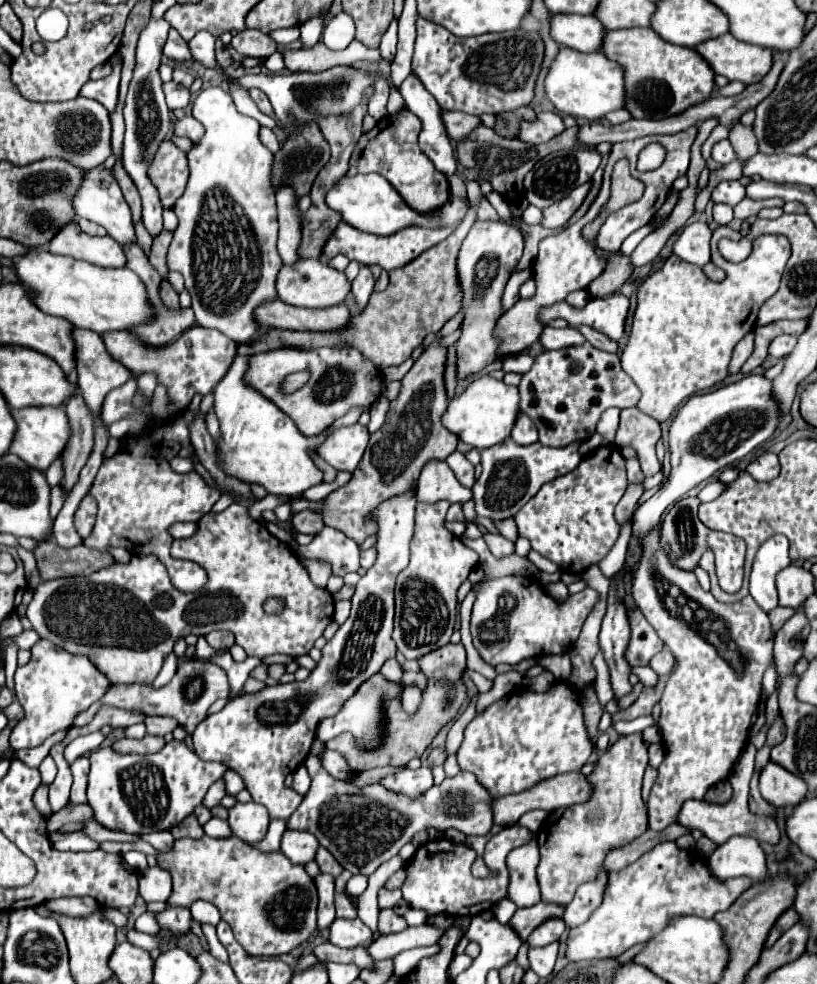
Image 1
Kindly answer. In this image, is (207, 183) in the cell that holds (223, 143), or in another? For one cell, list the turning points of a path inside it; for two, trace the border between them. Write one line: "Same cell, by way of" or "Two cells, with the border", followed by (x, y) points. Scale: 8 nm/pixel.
Same cell, by way of (213, 163)

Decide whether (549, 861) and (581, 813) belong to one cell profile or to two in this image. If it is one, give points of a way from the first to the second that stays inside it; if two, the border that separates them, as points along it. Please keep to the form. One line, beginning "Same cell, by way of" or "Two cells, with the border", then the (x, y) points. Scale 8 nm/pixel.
Same cell, by way of (572, 841)

